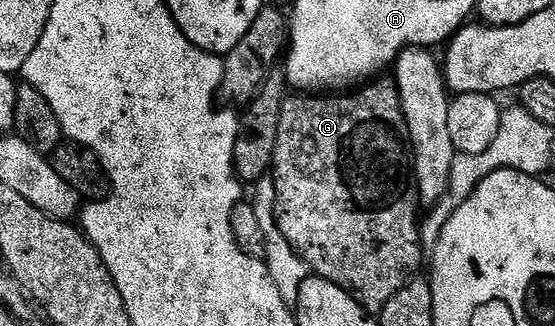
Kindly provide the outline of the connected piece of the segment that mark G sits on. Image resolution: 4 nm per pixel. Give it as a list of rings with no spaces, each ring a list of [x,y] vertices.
[[[380,81],[369,82],[367,85],[356,89],[361,89],[361,91],[353,90],[351,93],[332,93],[327,97],[285,98],[280,110],[278,141],[274,149],[270,172],[270,178],[276,184],[275,222],[282,233],[282,237],[286,237],[286,241],[290,241],[290,245],[294,248],[296,254],[303,259],[313,276],[338,285],[343,291],[350,293],[368,309],[384,307],[386,301],[390,301],[390,297],[394,297],[394,293],[398,293],[398,289],[402,289],[409,283],[419,272],[416,270],[420,267],[420,251],[422,252],[422,219],[421,216],[416,216],[422,210],[422,204],[416,185],[412,134],[408,131],[408,126],[404,120],[402,101],[400,100],[399,93],[396,92],[395,82],[376,82]]]

